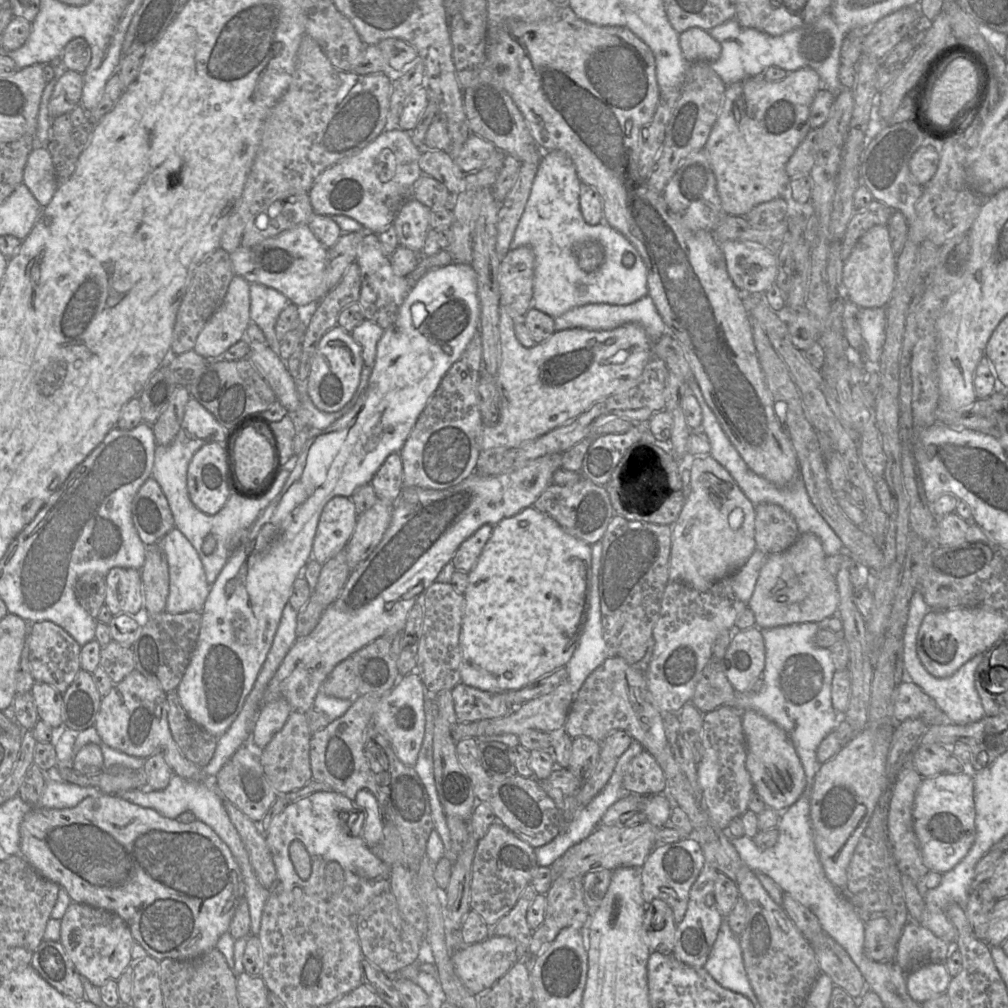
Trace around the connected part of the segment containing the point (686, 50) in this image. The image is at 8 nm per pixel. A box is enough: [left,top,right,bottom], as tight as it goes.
[679,27,721,63]

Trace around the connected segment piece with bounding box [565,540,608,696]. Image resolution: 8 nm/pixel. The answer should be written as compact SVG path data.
M602 540L591 545L591 552L592 575L587 619L578 639L578 645L565 666L574 696L589 675L608 658L607 645L603 638L599 593L599 573L603 552Z

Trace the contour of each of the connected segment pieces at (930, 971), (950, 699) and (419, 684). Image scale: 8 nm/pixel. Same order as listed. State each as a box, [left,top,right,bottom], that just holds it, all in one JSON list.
[[906,962,951,1004],[903,588,985,724],[373,674,425,767]]

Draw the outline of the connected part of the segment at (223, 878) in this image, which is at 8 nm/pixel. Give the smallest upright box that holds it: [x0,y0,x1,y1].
[20,793,246,961]

